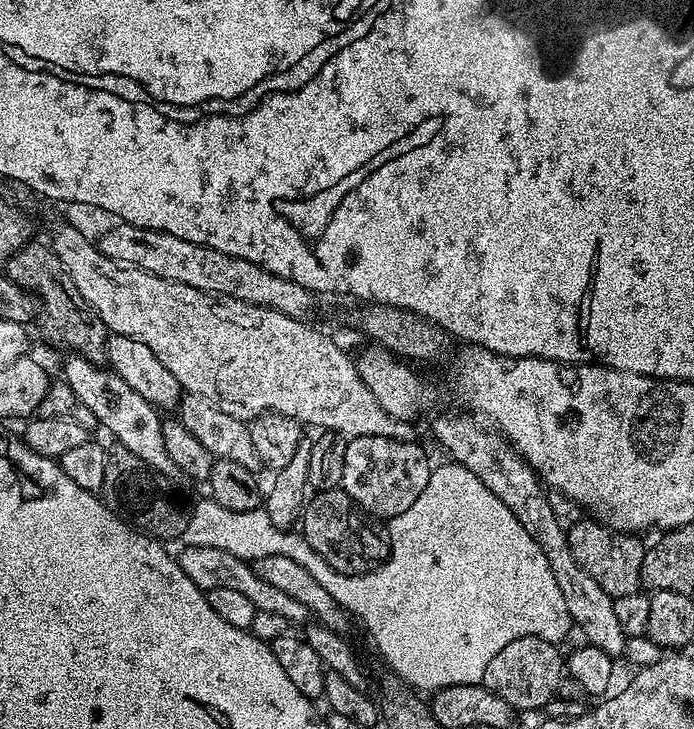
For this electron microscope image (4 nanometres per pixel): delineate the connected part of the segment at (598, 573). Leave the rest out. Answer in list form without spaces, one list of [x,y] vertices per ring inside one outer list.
[[[595,518],[587,519],[577,524],[569,523],[566,528],[574,562],[578,562],[578,566],[582,566],[582,570],[586,570],[586,574],[590,574],[590,578],[594,578],[594,582],[598,582],[598,586],[602,586],[602,590],[606,590],[610,597],[641,591],[642,562],[646,551],[646,544],[640,541],[641,537],[631,532],[617,532]]]

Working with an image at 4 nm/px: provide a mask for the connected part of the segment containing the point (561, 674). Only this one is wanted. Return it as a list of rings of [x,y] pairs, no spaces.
[[[537,636],[514,638],[503,650],[494,654],[493,660],[486,665],[483,678],[484,687],[488,688],[498,698],[510,702],[517,713],[532,712],[535,708],[544,708],[560,691],[560,682],[566,676],[566,660],[557,645],[546,642]]]

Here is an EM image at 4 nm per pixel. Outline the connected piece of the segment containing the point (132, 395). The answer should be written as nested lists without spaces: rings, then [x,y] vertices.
[[[72,354],[67,357],[69,360],[64,364],[63,383],[74,390],[77,404],[86,406],[90,414],[94,414],[97,425],[105,428],[113,437],[115,443],[126,446],[130,454],[138,454],[142,462],[146,462],[154,470],[158,470],[169,478],[177,475],[174,466],[174,458],[166,454],[166,446],[162,442],[162,416],[161,413],[138,390],[130,390],[122,378],[109,370],[107,367],[91,364],[86,358]]]

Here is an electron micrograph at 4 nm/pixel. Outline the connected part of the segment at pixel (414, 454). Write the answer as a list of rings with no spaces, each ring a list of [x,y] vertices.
[[[354,436],[346,446],[346,467],[342,473],[345,492],[369,516],[387,522],[393,516],[410,510],[422,495],[426,482],[430,482],[433,461],[428,461],[424,448],[415,439],[395,440],[377,436]]]

